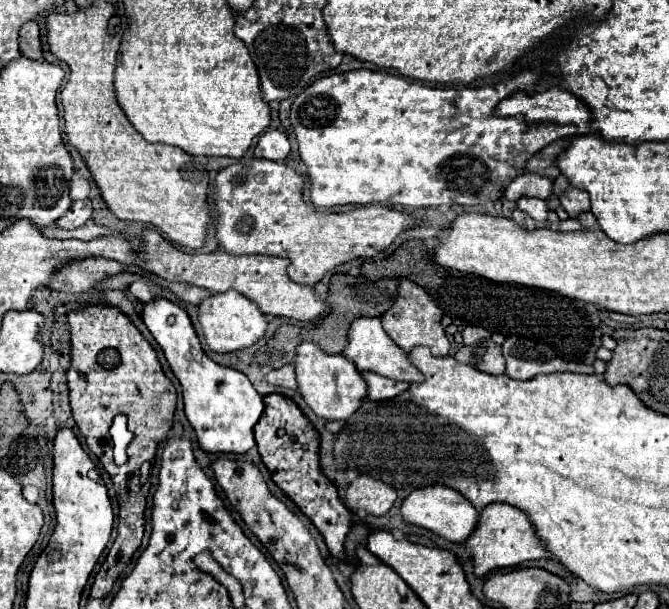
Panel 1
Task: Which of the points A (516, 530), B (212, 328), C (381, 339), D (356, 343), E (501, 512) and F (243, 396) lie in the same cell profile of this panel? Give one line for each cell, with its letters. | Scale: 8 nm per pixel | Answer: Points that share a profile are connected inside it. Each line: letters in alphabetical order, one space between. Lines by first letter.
A E
B
C D
F

